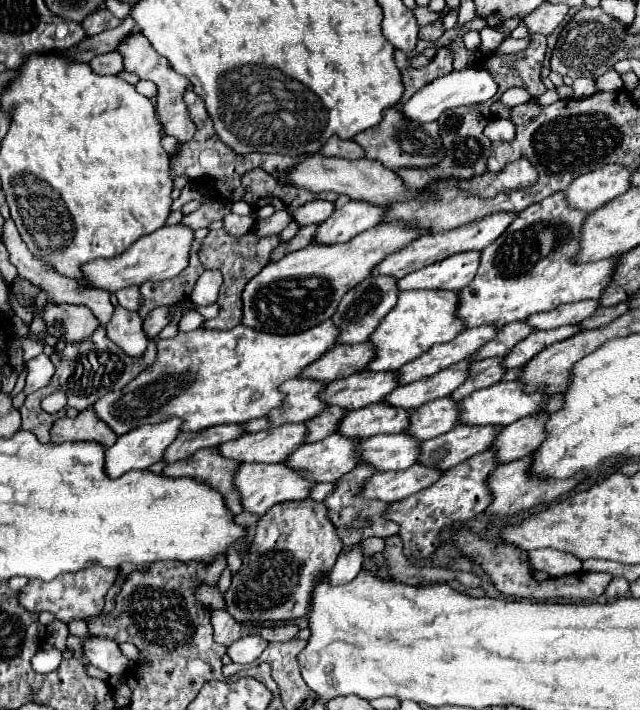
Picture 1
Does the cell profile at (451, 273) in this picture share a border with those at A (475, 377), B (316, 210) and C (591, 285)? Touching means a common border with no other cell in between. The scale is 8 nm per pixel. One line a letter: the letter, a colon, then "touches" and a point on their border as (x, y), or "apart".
A: apart
B: apart
C: touches (475, 272)

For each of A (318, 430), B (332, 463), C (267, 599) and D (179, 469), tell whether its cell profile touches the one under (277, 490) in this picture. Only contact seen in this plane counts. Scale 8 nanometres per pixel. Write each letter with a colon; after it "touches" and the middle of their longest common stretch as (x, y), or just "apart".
A: apart
B: touches (299, 473)
C: touches (284, 501)
D: touches (236, 489)

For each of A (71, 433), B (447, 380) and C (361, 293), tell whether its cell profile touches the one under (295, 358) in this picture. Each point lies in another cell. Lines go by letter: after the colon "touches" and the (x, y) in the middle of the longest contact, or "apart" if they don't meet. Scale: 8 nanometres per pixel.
A: touches (103, 421)
B: apart
C: touches (337, 329)

